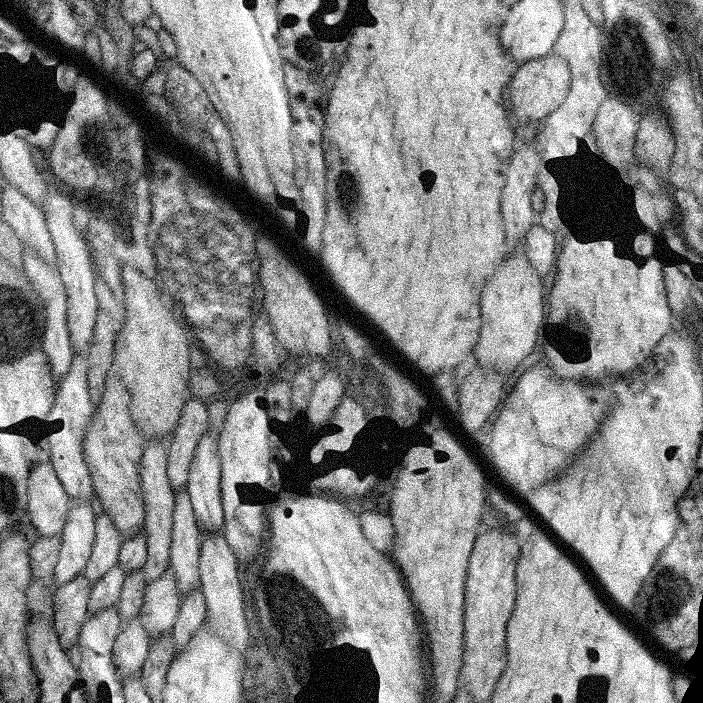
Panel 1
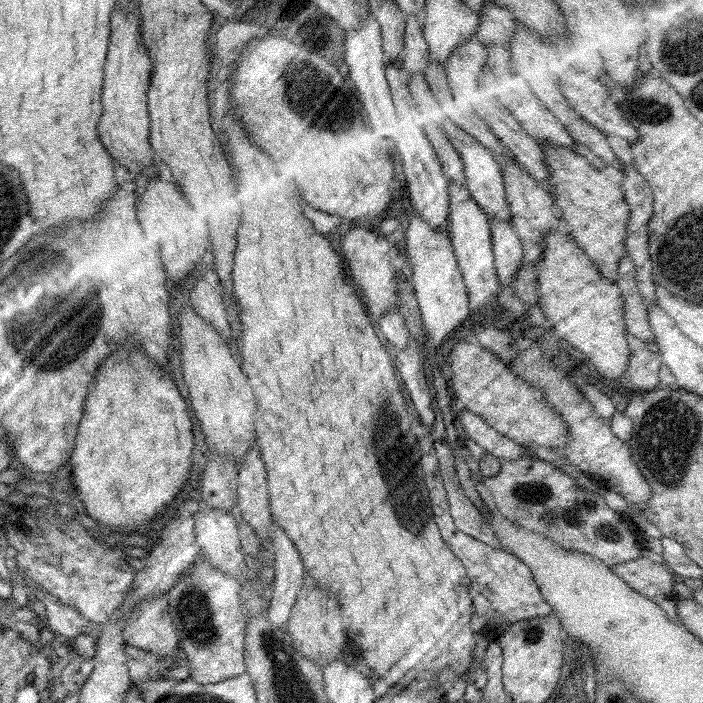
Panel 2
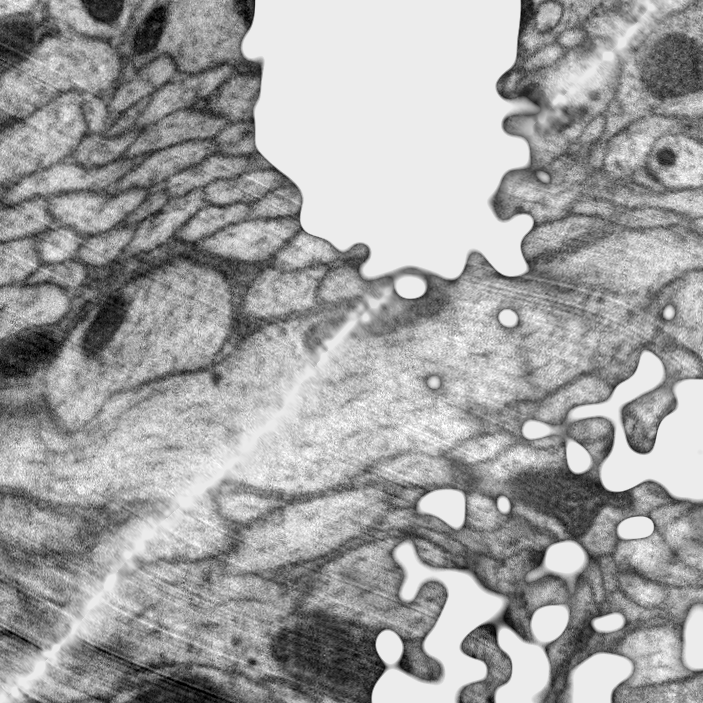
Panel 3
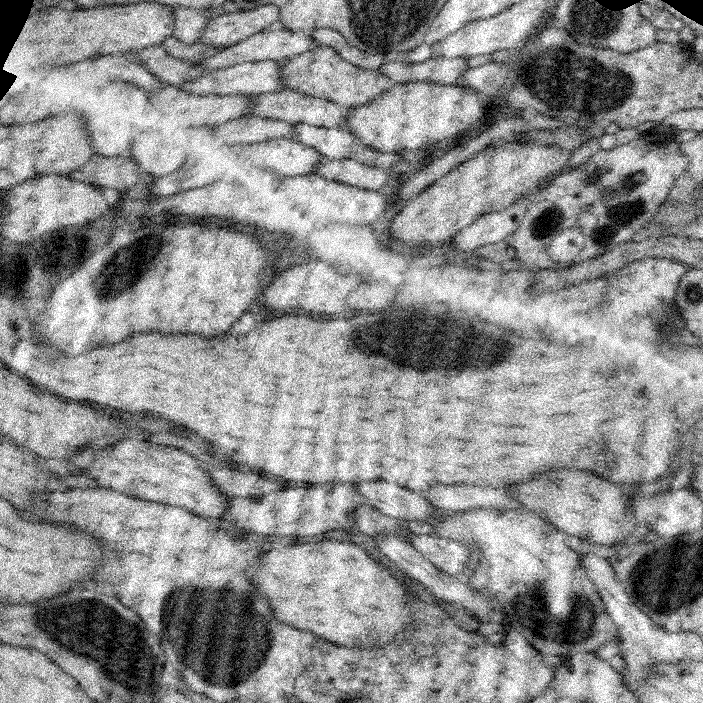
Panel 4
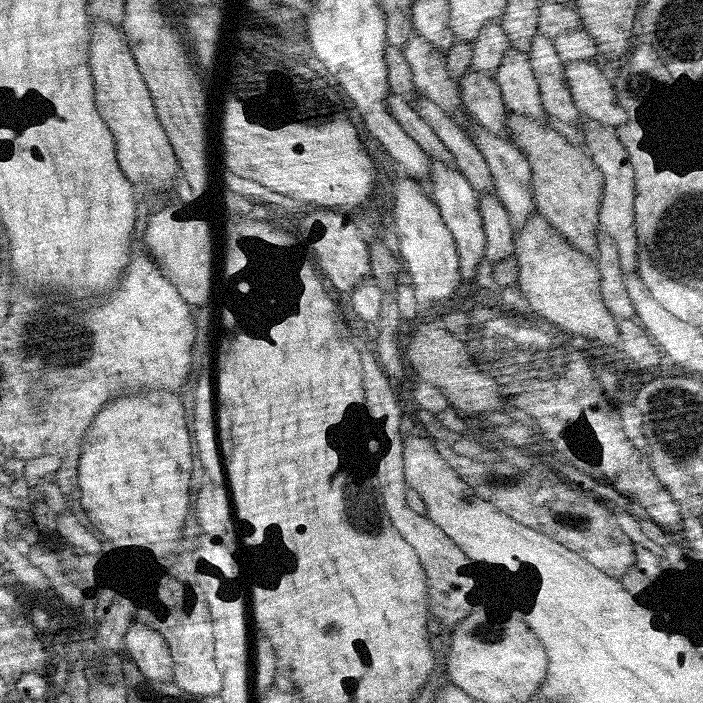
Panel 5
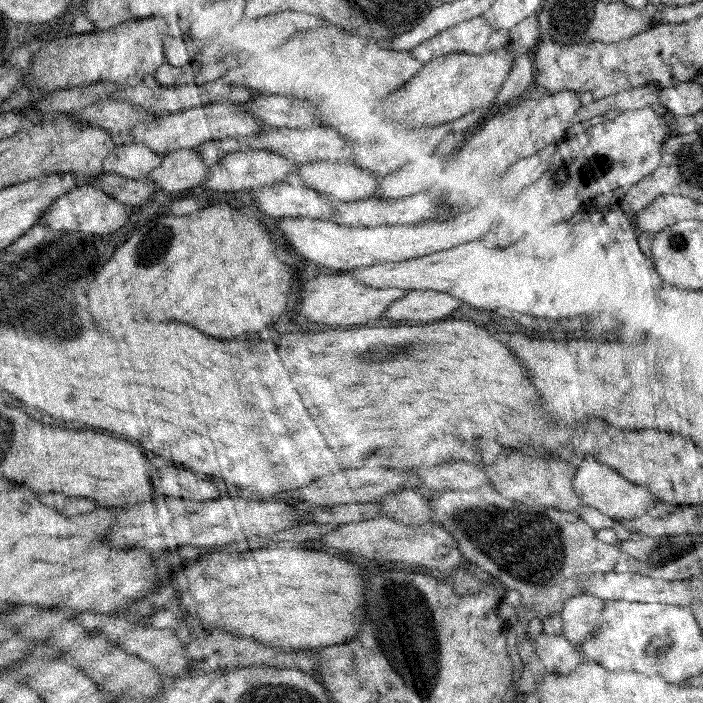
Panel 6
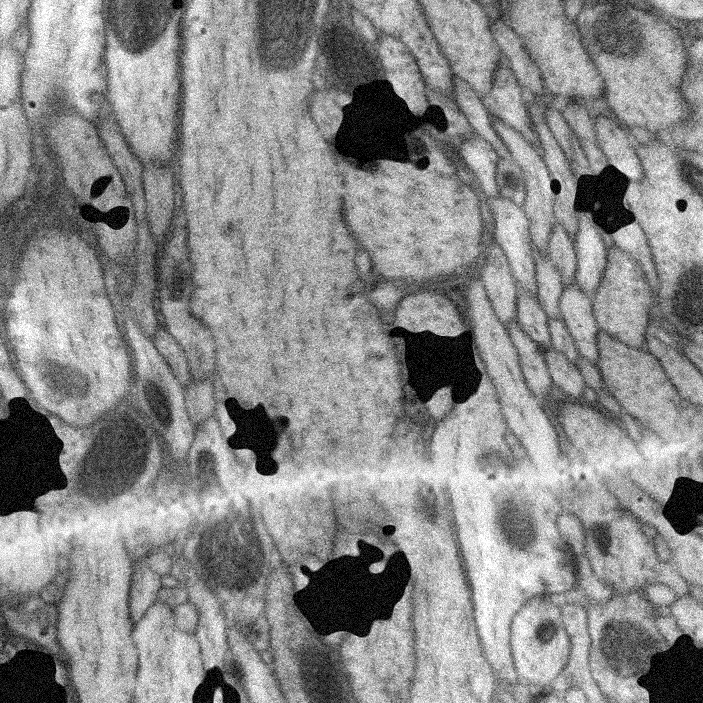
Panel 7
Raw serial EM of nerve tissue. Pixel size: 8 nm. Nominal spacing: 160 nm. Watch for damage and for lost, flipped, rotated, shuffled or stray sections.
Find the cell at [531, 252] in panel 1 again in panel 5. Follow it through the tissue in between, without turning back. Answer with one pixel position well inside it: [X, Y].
[212, 507]

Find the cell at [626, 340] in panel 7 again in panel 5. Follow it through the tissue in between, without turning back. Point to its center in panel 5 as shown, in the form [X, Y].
[566, 187]

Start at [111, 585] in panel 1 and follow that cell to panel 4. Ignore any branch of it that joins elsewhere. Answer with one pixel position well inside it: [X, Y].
[181, 110]

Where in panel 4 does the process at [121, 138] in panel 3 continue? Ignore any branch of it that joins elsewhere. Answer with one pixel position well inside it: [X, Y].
[174, 72]

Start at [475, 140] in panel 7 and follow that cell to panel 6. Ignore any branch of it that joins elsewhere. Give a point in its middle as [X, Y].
[181, 170]

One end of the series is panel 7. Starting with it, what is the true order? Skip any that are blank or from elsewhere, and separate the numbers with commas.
7, 6, 3, 4, 2, 5, 1

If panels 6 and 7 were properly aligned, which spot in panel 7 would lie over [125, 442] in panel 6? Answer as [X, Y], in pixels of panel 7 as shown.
[179, 162]

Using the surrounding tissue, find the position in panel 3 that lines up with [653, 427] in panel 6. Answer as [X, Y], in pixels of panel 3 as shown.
[674, 274]

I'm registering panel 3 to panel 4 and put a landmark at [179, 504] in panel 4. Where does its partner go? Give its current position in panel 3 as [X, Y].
[230, 548]

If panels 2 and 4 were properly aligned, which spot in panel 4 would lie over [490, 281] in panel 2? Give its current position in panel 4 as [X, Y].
[329, 196]

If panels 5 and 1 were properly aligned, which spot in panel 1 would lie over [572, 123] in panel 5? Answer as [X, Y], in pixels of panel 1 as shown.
[74, 472]

